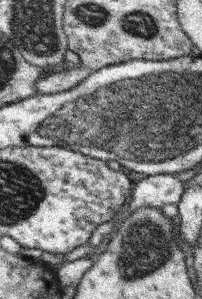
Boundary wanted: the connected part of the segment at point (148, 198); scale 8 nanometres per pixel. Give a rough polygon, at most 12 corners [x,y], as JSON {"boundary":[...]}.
{"boundary":[[172,174],[146,176],[133,188],[129,212],[178,205],[186,191]]}

